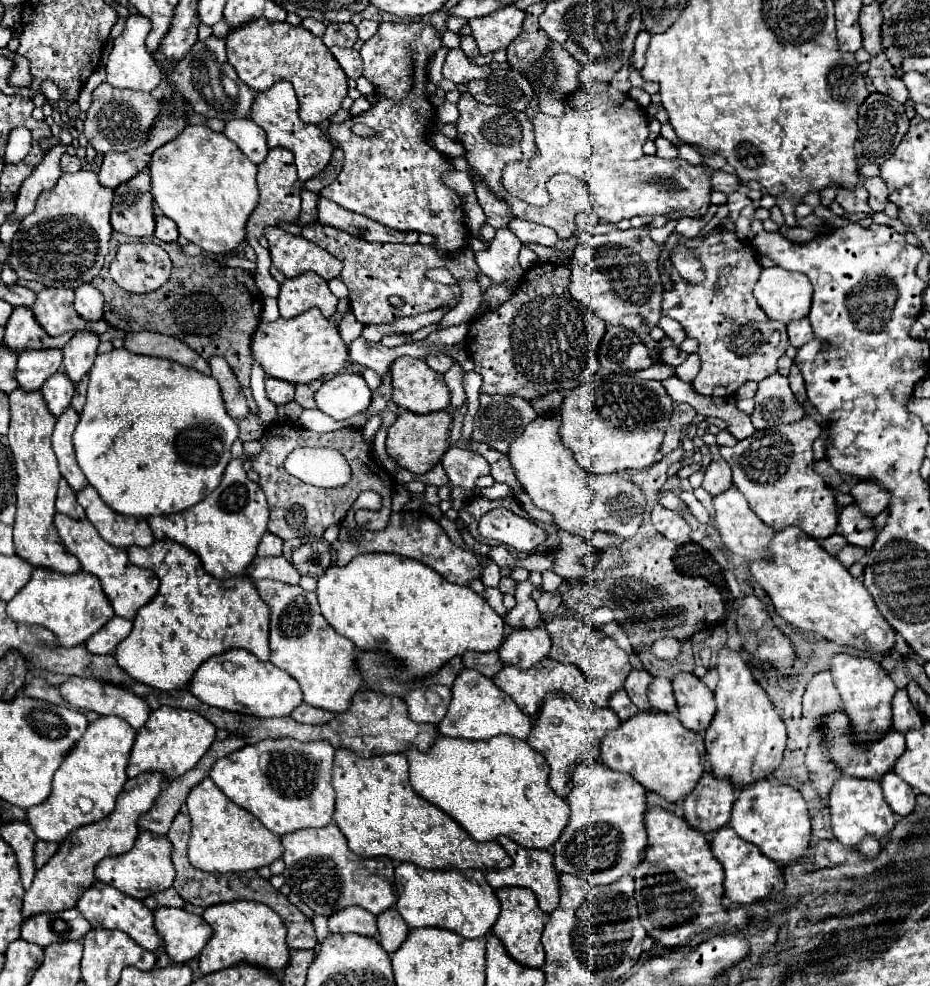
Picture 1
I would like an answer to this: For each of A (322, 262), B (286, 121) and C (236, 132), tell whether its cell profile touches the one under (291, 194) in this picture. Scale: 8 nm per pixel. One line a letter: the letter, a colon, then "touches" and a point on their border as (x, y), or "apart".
A: touches (267, 226)
B: touches (295, 159)
C: touches (264, 157)

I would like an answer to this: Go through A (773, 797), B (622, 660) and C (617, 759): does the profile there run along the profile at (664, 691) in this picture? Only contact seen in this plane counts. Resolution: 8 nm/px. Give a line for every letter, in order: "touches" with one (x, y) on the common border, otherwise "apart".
A: apart
B: apart
C: touches (663, 711)

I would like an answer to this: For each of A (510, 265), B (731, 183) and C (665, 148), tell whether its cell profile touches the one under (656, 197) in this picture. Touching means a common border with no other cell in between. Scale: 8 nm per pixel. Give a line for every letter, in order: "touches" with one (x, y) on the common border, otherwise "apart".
A: apart
B: touches (709, 179)
C: touches (665, 158)

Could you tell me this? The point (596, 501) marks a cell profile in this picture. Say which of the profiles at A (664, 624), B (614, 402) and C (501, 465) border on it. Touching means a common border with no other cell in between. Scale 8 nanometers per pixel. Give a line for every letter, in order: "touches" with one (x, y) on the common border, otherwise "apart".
A: touches (637, 528)
B: touches (570, 448)
C: touches (514, 471)

